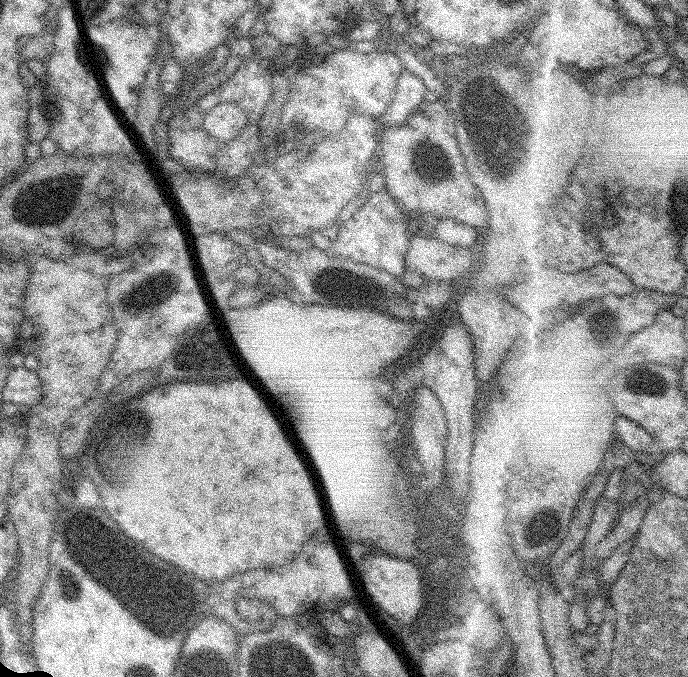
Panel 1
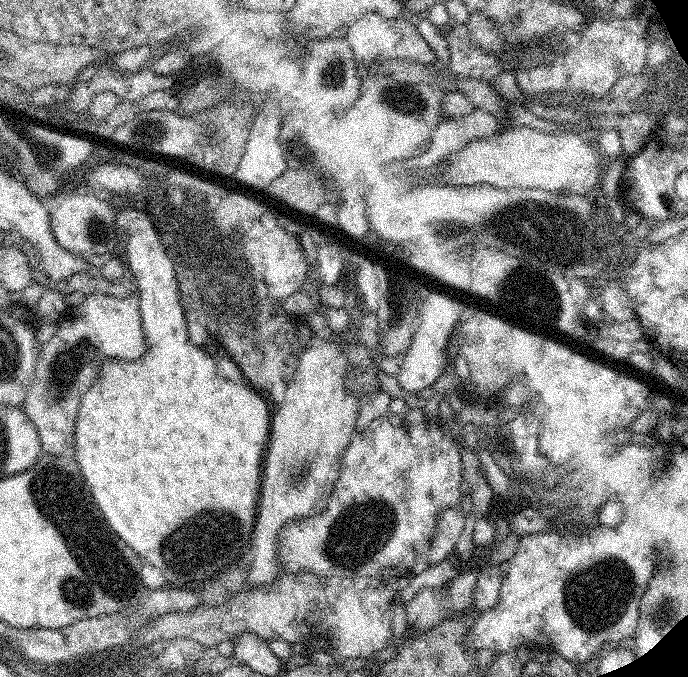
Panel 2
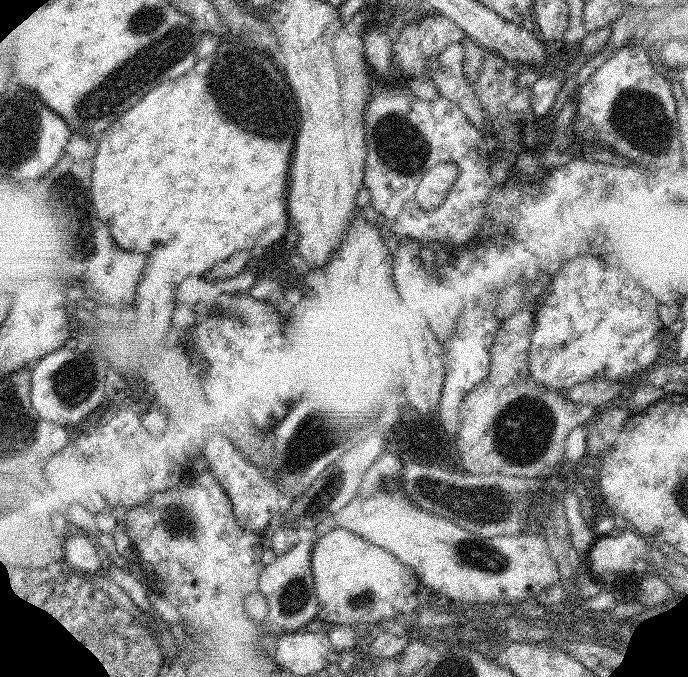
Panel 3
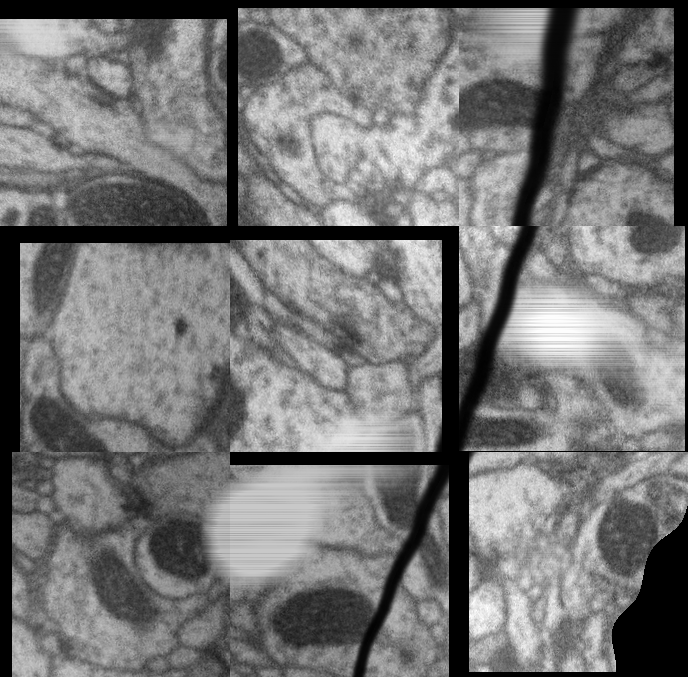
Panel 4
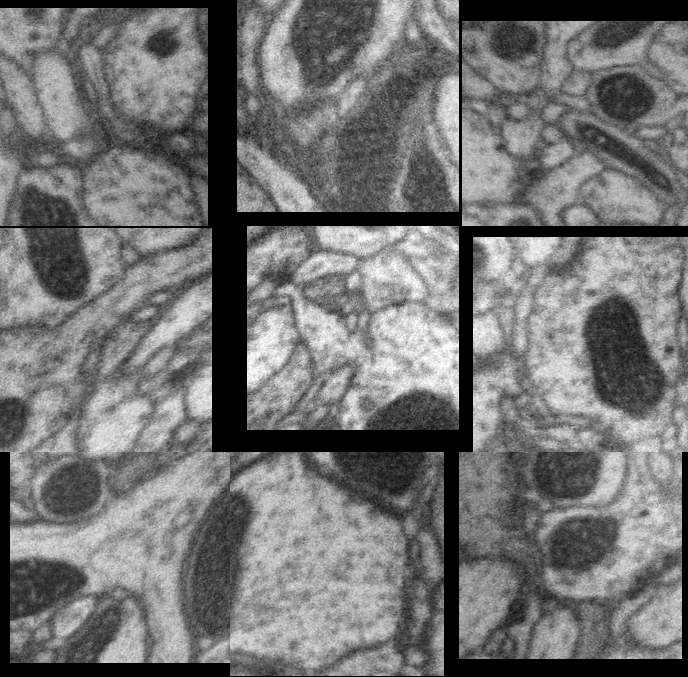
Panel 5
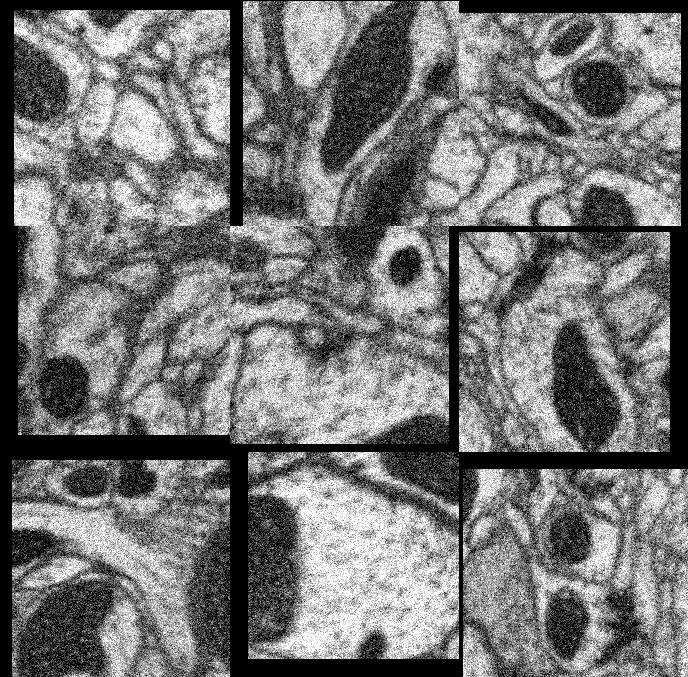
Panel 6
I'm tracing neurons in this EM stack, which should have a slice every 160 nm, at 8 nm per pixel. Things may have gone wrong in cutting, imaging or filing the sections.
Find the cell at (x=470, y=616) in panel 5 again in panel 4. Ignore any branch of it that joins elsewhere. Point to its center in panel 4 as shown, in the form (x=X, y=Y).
(x=87, y=497)

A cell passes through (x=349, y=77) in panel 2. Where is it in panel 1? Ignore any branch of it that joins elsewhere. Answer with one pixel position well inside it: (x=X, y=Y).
(x=646, y=393)

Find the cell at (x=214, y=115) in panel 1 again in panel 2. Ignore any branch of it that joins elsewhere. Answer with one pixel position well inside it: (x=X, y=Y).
(x=585, y=393)

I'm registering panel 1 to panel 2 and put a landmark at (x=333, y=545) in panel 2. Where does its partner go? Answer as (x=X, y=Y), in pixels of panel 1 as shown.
(x=139, y=316)

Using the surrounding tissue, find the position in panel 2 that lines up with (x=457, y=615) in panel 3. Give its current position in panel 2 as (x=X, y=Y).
(x=504, y=104)

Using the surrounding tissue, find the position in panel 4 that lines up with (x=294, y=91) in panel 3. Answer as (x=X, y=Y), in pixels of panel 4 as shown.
(x=157, y=185)

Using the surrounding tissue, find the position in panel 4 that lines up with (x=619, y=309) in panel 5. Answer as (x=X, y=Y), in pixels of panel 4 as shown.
(x=360, y=619)

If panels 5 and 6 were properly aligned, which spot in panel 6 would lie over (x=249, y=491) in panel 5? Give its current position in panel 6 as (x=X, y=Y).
(x=279, y=498)

